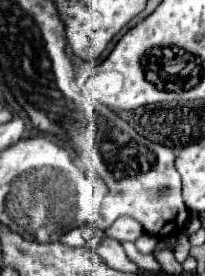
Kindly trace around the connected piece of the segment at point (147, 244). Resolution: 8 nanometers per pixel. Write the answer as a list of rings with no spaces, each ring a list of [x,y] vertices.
[[[142,234],[134,244],[136,244],[136,248],[140,250],[140,252],[144,252],[144,254],[152,254],[154,252],[154,242],[158,242],[152,234]]]

